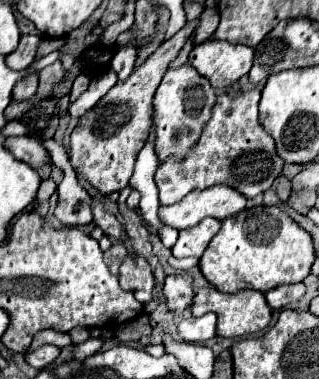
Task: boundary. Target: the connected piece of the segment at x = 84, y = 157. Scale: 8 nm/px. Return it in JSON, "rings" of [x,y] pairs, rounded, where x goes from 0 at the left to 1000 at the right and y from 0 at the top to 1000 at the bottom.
{"rings":[[[624,53],[586,63],[567,84],[517,106],[436,179],[392,216],[367,216],[304,274],[292,290],[248,311],[248,327],[223,348],[216,375],[216,422],[229,443],[248,454],[260,475],[273,475],[298,501],[323,517],[348,507],[386,501],[417,459],[423,417],[436,396],[455,385],[467,343],[473,343],[473,306],[480,306],[480,253],[511,211],[530,169],[555,153],[561,132],[574,127],[580,106],[605,90],[605,74]]]}

